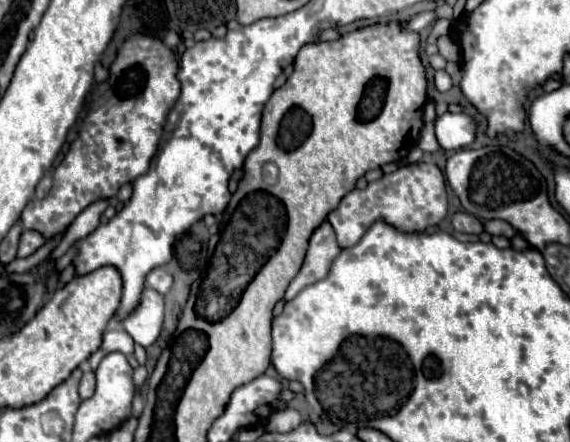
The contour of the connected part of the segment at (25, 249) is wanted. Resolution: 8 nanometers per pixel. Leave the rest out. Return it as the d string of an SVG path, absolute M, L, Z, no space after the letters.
M24 231L22 237L20 237L20 247L18 247L16 257L28 257L28 255L32 255L38 247L42 247L44 243L46 243L46 239L44 239L40 233L36 233L36 231Z

